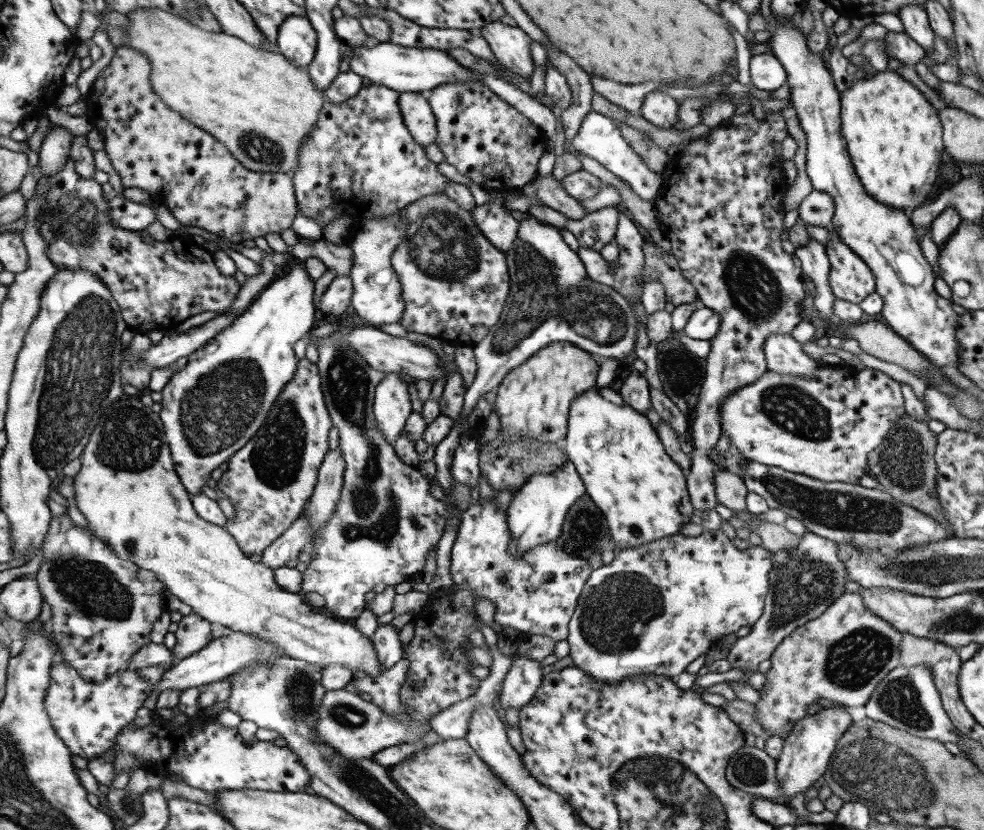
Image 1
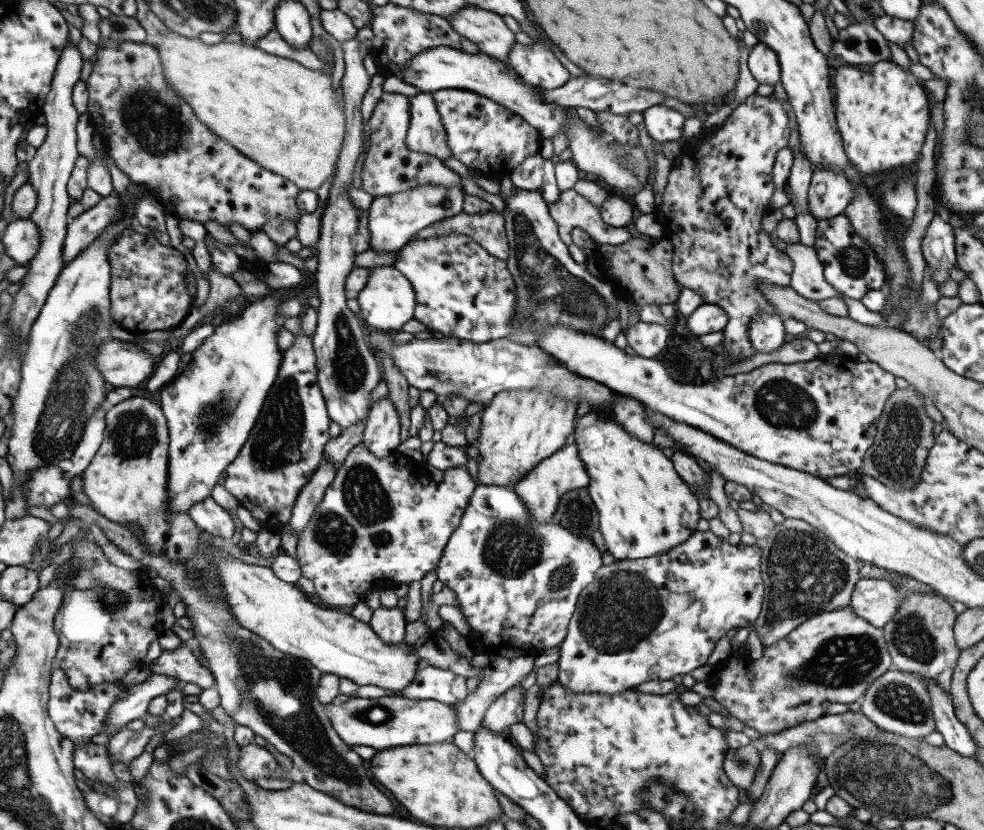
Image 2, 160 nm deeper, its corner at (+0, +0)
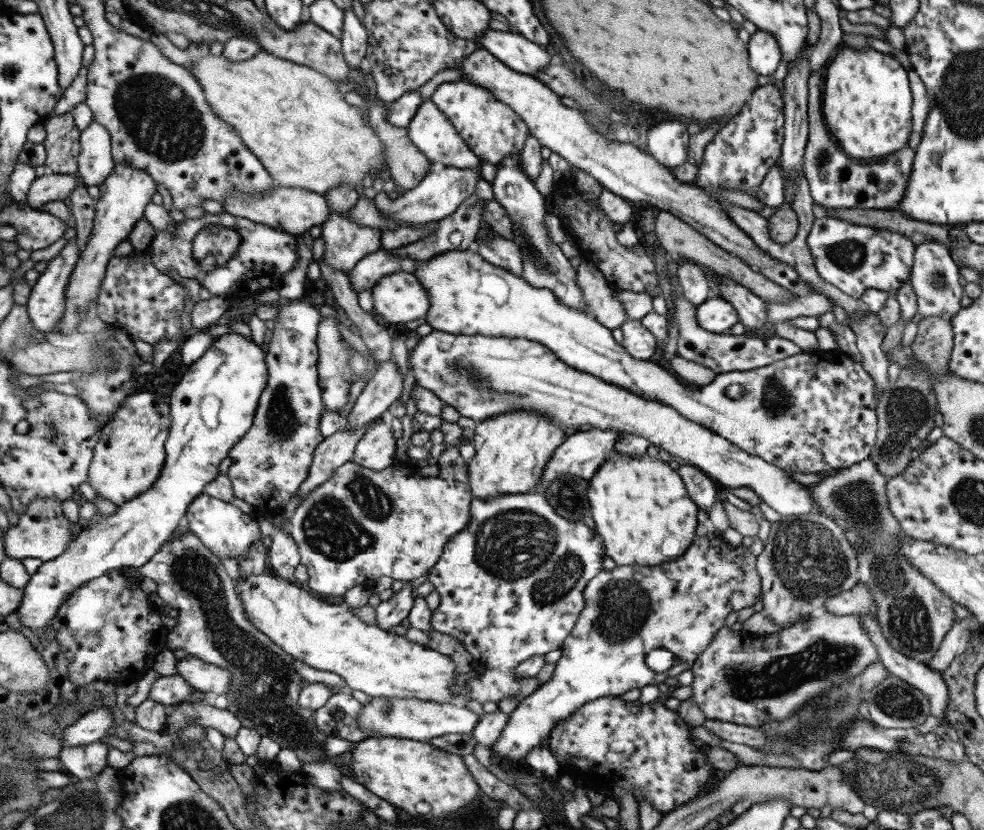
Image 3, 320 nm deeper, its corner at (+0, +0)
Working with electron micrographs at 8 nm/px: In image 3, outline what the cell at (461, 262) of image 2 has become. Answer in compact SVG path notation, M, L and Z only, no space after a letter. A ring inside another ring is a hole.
M472 248L466 250L446 250L445 252L436 253L435 256L425 260L419 261L416 265L416 270L411 272L412 276L415 276L417 283L421 284L421 288L427 292L427 300L429 300L429 311L425 313L425 324L429 325L431 329L447 332L447 334L459 334L459 335L483 335L483 336L506 336L509 338L522 338L532 340L541 344L547 350L551 350L558 360L561 360L563 364L567 364L567 367L574 368L578 371L586 372L587 374L596 376L601 380L604 380L607 384L614 384L615 386L623 387L625 390L636 394L637 396L653 399L654 401L662 402L671 408L674 408L679 416L683 416L685 420L689 420L694 424L699 424L707 428L710 432L715 435L722 436L725 440L734 444L737 448L743 450L743 452L750 453L753 456L762 458L765 462L773 464L785 471L790 472L803 472L803 474L809 474L813 472L815 474L827 474L839 469L850 467L852 464L858 463L860 460L868 457L868 454L874 446L876 437L876 386L873 384L873 380L867 374L866 369L859 362L854 362L847 354L844 354L839 349L833 351L816 351L816 352L802 352L789 356L788 358L777 360L767 366L761 366L751 370L744 371L733 371L724 372L713 377L713 380L709 384L704 384L699 388L685 385L679 381L678 377L675 377L668 368L662 365L660 360L636 360L633 359L625 350L615 342L611 337L609 329L604 328L601 324L597 323L593 317L588 317L583 312L577 312L577 310L571 310L563 304L559 304L559 300L555 300L550 289L547 288L531 288L525 280L522 280L521 276L517 277L502 268L497 268L493 264L489 264L483 260L482 256Z

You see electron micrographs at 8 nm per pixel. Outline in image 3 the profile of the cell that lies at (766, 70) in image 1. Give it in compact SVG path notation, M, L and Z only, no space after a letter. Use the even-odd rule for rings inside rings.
M757 28L753 34L750 34L747 54L751 70L761 76L769 76L777 68L779 60L782 60L775 38Z

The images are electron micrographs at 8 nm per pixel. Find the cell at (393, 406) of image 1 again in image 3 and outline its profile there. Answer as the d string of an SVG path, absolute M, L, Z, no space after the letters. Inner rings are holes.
M374 420L355 444L351 459L359 466L379 472L392 464L395 442L390 426L381 420Z

